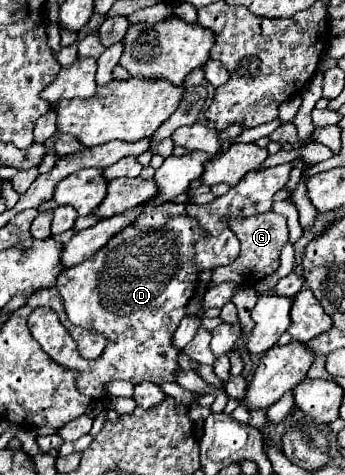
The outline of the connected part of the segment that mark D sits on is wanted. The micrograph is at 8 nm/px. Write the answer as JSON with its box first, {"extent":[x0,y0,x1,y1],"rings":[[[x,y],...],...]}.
{"extent":[29,202,205,398],"rings":[[[163,202],[157,206],[145,206],[143,212],[137,216],[137,220],[131,222],[121,232],[117,232],[93,258],[87,258],[79,266],[63,270],[57,276],[55,288],[61,294],[61,300],[65,304],[65,312],[67,312],[69,320],[77,326],[91,328],[91,330],[97,330],[99,334],[105,334],[107,350],[95,360],[81,358],[77,352],[77,342],[69,336],[65,326],[59,322],[55,310],[51,310],[51,308],[35,308],[33,314],[29,314],[29,330],[31,330],[31,336],[41,344],[41,348],[47,352],[47,356],[53,362],[77,372],[75,386],[81,394],[99,398],[103,394],[103,386],[111,380],[127,380],[131,384],[137,384],[143,380],[149,380],[155,384],[175,380],[173,372],[177,368],[179,350],[171,346],[171,338],[173,338],[173,332],[177,330],[181,318],[185,316],[187,302],[195,294],[199,270],[195,268],[193,248],[199,242],[199,238],[203,238],[203,236],[205,236],[205,230],[199,226],[199,222],[195,218],[191,218],[187,214],[185,204]]]}

